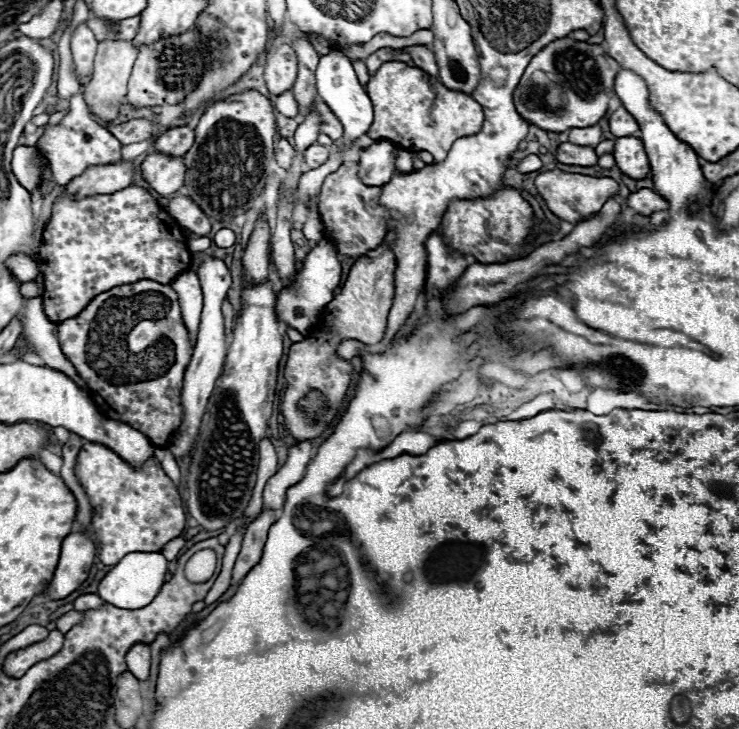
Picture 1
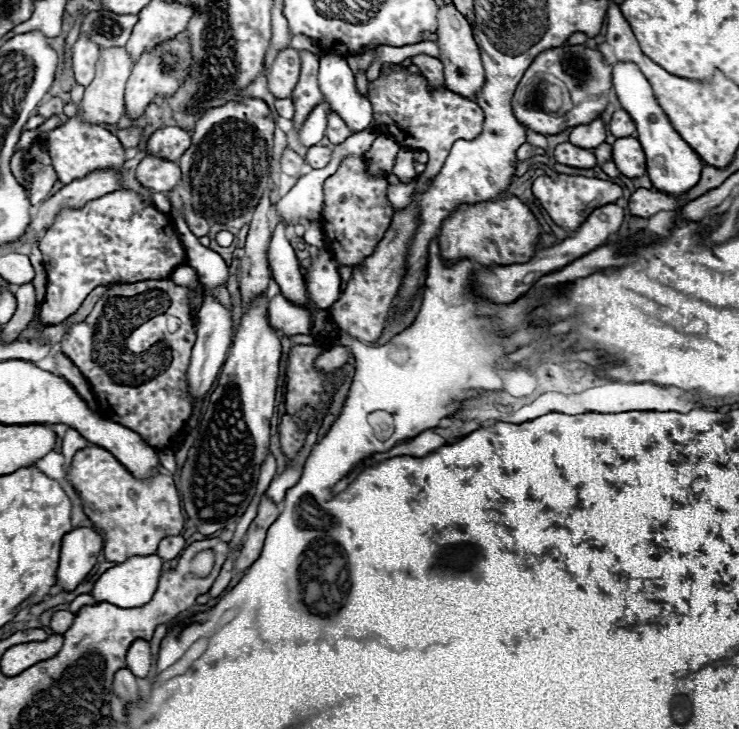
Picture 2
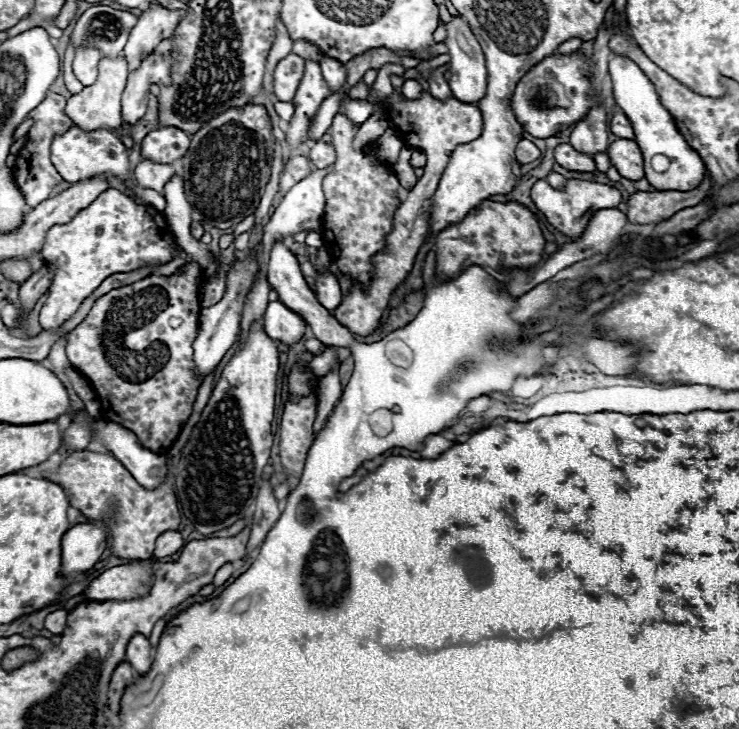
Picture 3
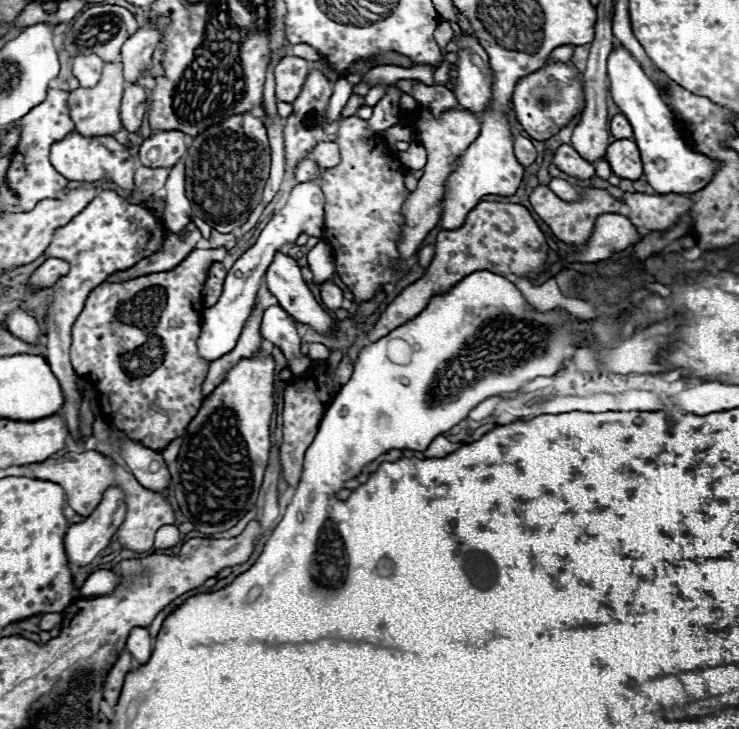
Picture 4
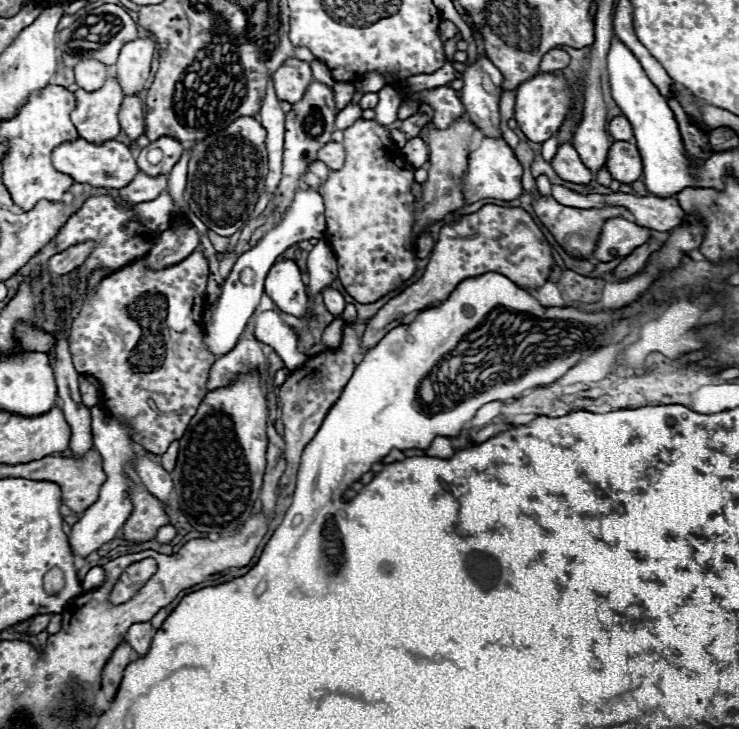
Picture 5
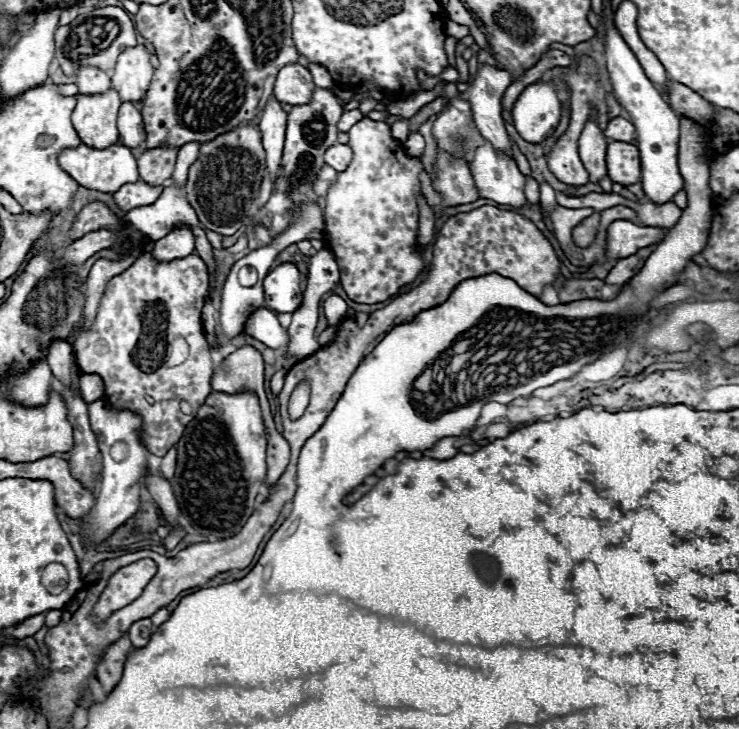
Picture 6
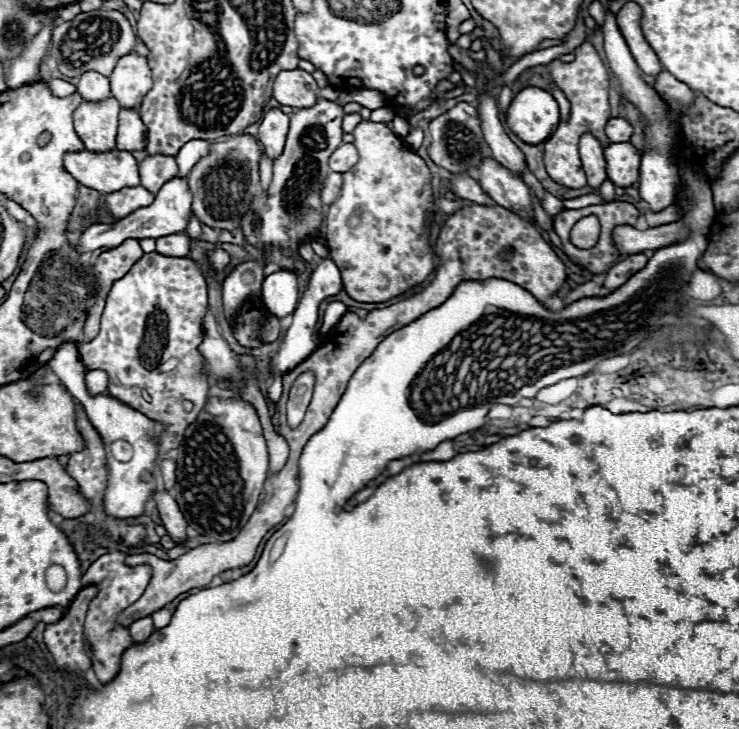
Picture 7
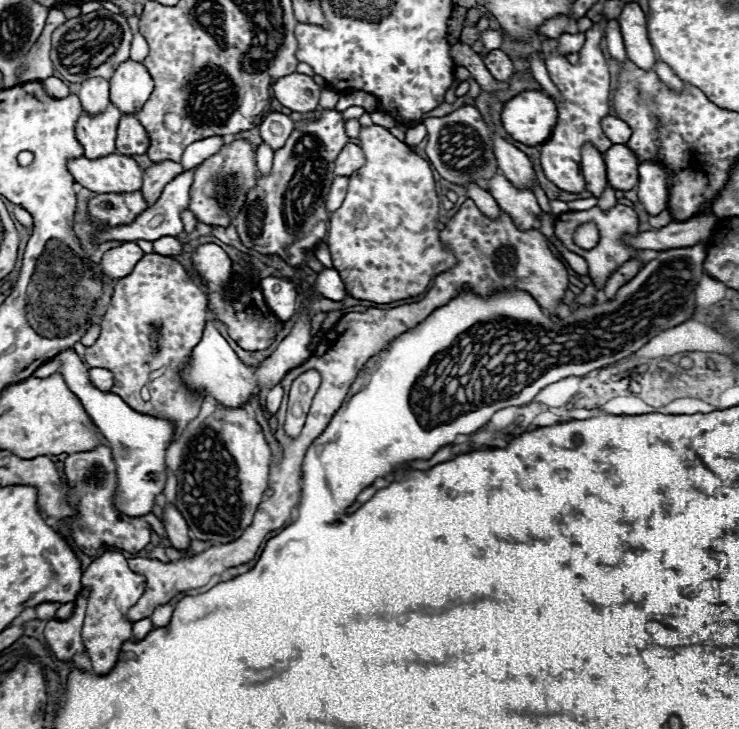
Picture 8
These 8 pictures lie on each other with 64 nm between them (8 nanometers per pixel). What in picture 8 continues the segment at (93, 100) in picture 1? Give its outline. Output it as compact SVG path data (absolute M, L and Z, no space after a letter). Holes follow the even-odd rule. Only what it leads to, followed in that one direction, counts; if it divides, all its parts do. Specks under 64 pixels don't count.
M108 104L108 108L100 112L100 116L92 116L88 112L80 114L76 122L76 138L84 146L84 156L100 158L116 150L114 140L120 116L122 112L114 104Z

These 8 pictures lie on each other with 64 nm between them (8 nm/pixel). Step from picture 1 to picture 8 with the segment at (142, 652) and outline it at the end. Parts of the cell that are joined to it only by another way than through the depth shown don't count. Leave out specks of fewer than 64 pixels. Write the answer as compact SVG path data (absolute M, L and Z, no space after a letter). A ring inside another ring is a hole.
M142 618L142 620L136 620L136 622L132 624L132 634L134 634L136 640L142 640L144 636L148 636L150 630L154 630L154 625L150 618Z

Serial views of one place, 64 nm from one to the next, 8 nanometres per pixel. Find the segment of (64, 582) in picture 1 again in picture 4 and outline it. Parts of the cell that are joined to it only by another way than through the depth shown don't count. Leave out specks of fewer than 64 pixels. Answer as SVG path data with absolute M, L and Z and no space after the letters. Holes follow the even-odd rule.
M120 488L106 490L100 506L84 522L72 524L68 528L64 536L68 564L90 564L110 544L116 528L124 520L124 514L126 506Z

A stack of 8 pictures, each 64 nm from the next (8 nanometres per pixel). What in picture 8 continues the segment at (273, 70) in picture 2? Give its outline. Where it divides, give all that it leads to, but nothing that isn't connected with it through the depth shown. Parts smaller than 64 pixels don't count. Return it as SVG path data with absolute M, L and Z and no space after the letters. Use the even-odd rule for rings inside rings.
M288 74L274 82L274 98L292 112L312 112L318 108L320 86L306 74Z

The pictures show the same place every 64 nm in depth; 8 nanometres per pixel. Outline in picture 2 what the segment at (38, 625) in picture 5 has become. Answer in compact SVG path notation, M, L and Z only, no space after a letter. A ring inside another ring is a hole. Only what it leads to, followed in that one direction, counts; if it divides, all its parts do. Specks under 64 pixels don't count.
M62 610L62 612L56 612L50 620L50 628L54 634L64 634L70 626L72 626L72 620L76 618L76 614L68 612L68 610Z

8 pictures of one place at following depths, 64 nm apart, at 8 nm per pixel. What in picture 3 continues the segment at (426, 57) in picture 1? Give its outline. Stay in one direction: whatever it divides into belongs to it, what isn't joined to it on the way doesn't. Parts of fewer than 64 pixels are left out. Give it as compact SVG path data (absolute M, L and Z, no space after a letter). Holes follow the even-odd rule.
M377 48L364 52L356 58L352 58L346 68L348 68L348 80L350 84L356 84L364 72L370 69L380 69L381 66L387 63L404 64L406 68L416 68L422 60L414 57L400 57L386 48ZM438 66L430 76L428 76L428 92L440 100L448 98L452 92L448 88L448 82L444 78L444 72L446 72L446 66Z

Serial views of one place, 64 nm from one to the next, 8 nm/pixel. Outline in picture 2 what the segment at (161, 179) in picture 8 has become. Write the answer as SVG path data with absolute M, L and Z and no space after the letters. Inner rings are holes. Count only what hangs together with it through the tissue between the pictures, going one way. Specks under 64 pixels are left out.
M166 126L164 130L156 130L150 136L148 154L176 162L190 148L190 144L192 144L190 130L184 130L178 126Z

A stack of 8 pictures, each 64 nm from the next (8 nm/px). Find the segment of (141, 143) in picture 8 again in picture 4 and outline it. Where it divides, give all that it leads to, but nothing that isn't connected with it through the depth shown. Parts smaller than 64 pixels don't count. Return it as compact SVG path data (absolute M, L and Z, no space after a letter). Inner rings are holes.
M128 84L124 90L122 98L122 108L120 108L120 118L122 126L128 132L136 132L142 124L142 116L146 112L146 88L142 84Z

